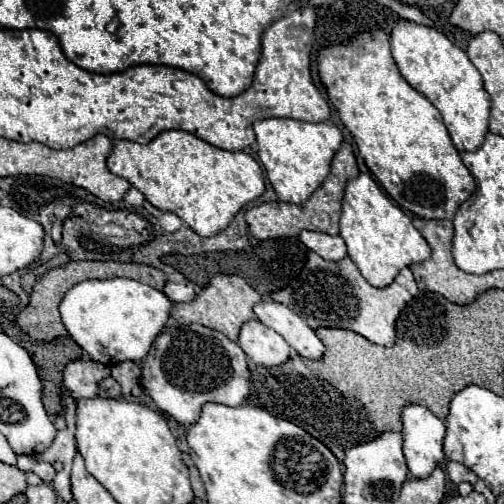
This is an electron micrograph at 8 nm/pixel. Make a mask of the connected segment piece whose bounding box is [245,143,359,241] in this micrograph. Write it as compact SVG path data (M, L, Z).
M343 143L337 155L333 157L331 163L331 173L325 179L325 183L307 199L307 205L291 205L283 201L271 201L263 203L259 207L253 207L247 211L245 219L249 223L251 235L257 237L259 241L265 239L281 239L281 237L297 237L303 229L309 231L321 231L327 235L339 235L339 219L341 219L341 201L345 195L345 185L349 177L359 175L359 165L353 153L353 147L349 143Z

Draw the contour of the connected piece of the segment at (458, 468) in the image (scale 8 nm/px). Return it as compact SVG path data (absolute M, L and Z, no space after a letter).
M449 461L449 463L447 463L447 477L449 477L453 483L461 483L461 481L475 483L475 481L479 479L471 469L467 469L465 465L455 463L455 461Z

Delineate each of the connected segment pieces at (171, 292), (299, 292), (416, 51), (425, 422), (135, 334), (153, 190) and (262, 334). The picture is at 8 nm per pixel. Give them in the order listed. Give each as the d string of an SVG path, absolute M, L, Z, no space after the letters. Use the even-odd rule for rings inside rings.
M169 281L165 287L163 287L163 293L173 301L173 303L189 303L197 297L197 291L195 291L195 285L191 281L181 281L181 283L173 283Z
M309 251L307 263L305 263L305 269L309 269L309 275L305 273L305 279L299 285L287 287L285 293L283 291L273 293L271 299L293 309L301 319L309 323L311 329L317 329L317 327L349 329L377 345L391 347L397 339L395 321L403 311L403 307L417 295L417 283L413 279L413 273L409 267L405 267L389 287L377 289L363 279L359 269L355 273L355 267L357 265L349 257L341 261L327 261L317 253Z
M411 21L395 23L391 31L391 53L407 83L439 109L455 147L459 151L479 149L487 135L491 97L483 87L481 73L469 61L467 53L433 27Z
M407 405L403 409L403 453L409 473L425 479L445 463L445 425L427 407Z
M89 279L83 281L79 285L75 285L73 289L69 289L59 305L61 311L61 319L65 329L69 331L69 335L73 337L73 341L89 353L89 357L93 361L105 363L105 365L115 365L121 361L135 361L141 363L155 337L161 333L161 329L165 327L167 319L169 319L169 311L171 311L173 303L157 289L141 283L141 281L133 281L133 279Z
M163 131L147 145L115 141L107 167L139 189L151 205L179 215L201 237L227 229L241 207L265 193L263 169L251 155L223 151L187 131Z
M247 321L241 327L239 347L255 365L261 367L281 367L293 353L289 343L261 321Z

